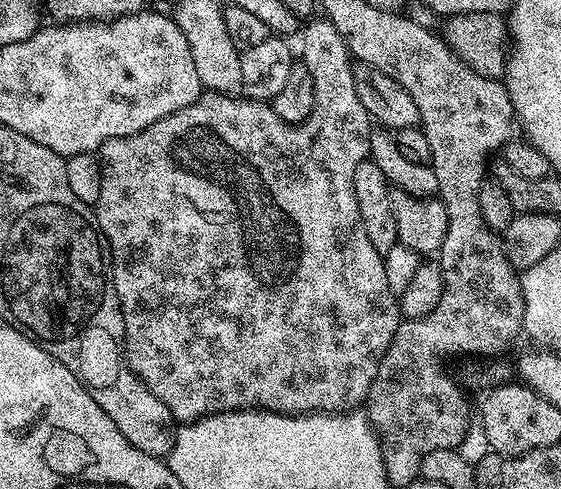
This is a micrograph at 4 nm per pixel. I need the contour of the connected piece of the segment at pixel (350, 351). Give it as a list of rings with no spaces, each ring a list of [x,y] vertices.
[[[312,20],[307,23],[304,30],[304,55],[302,61],[304,67],[310,72],[314,80],[314,109],[305,122],[299,126],[290,124],[286,120],[279,118],[277,114],[265,112],[265,114],[248,114],[249,99],[243,96],[233,96],[231,94],[218,94],[215,92],[201,93],[199,98],[194,100],[186,108],[150,124],[142,132],[131,136],[122,136],[114,140],[106,140],[100,145],[98,157],[100,159],[100,171],[102,172],[102,192],[98,192],[98,200],[94,207],[96,225],[100,228],[100,233],[108,247],[108,255],[112,257],[112,283],[116,289],[116,295],[120,301],[120,311],[124,317],[124,361],[127,362],[129,370],[135,374],[137,380],[146,384],[146,388],[155,398],[162,400],[166,408],[176,417],[177,423],[187,424],[197,422],[200,418],[207,418],[209,414],[226,414],[229,410],[258,410],[270,414],[339,414],[351,411],[353,408],[365,401],[368,396],[368,389],[372,386],[374,376],[378,372],[378,364],[398,329],[402,321],[397,295],[392,293],[390,284],[386,284],[386,268],[382,255],[366,240],[364,228],[360,225],[360,213],[358,212],[358,200],[354,196],[354,168],[362,164],[368,158],[368,135],[370,133],[370,119],[366,108],[362,108],[362,100],[358,100],[356,95],[356,85],[353,82],[352,62],[348,53],[348,45],[338,36],[334,24],[327,20]]]

